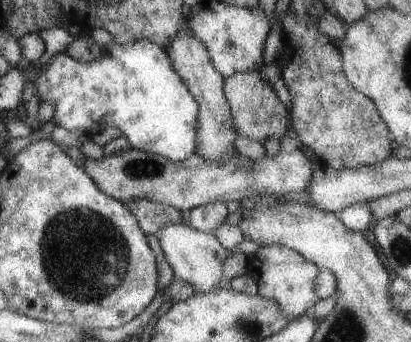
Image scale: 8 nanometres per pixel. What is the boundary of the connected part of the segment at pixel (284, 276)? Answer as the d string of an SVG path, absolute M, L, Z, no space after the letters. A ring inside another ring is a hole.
M262 246L254 253L258 267L248 267L258 286L258 294L272 298L281 307L281 310L296 319L304 315L307 309L319 301L315 294L315 281L321 269L306 261L299 253L292 252L282 246Z

